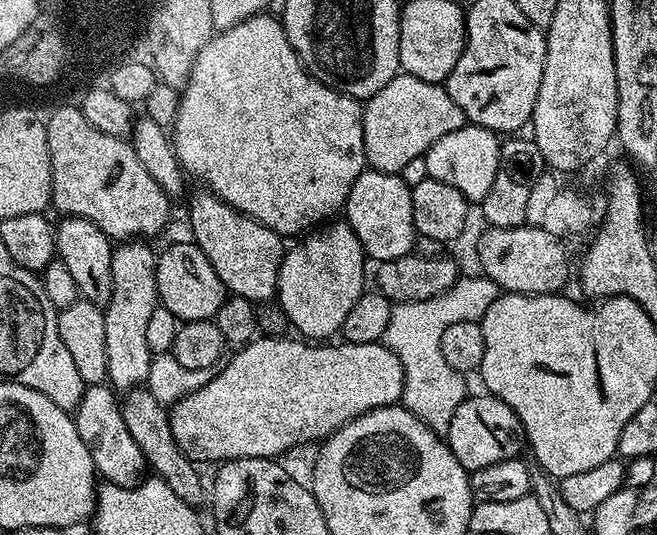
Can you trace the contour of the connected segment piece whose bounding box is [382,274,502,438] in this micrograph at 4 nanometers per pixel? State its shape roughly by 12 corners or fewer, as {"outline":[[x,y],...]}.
{"outline":[[464,274],[392,305],[382,343],[402,362],[399,403],[441,438],[470,392],[442,355],[454,322],[479,322],[502,290]]}

